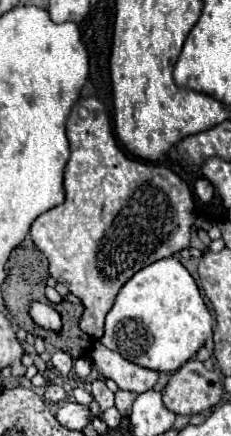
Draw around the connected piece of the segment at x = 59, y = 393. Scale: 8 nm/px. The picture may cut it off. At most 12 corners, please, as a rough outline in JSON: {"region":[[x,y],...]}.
{"region":[[46,386],[44,400],[58,404],[66,398],[62,386]]}

